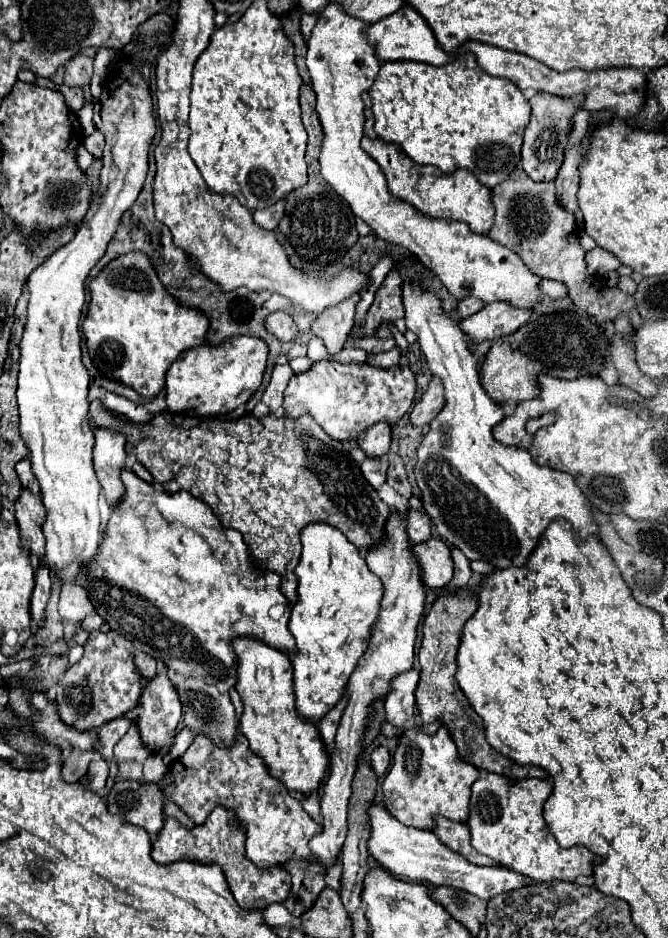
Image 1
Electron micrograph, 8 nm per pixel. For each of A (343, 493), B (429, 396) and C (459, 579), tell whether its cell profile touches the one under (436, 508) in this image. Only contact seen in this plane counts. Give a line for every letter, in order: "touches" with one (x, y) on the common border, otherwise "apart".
A: apart
B: touches (443, 399)
C: touches (461, 551)

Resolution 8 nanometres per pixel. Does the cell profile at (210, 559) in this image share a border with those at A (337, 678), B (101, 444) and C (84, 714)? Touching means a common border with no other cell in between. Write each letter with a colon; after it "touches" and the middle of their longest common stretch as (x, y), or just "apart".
A: touches (290, 630)
B: touches (118, 500)
C: touches (124, 638)

